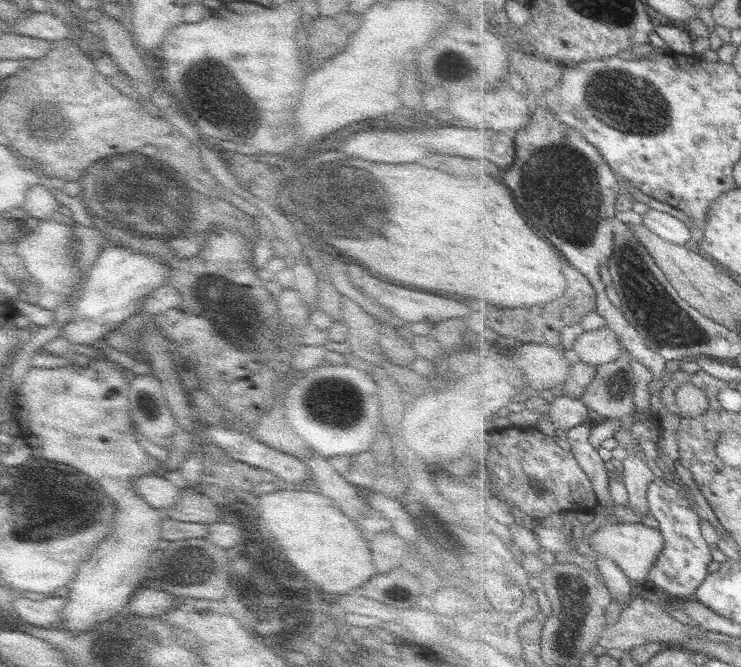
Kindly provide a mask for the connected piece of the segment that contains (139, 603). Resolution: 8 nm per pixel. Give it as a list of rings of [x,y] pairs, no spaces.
[[[143,586],[129,602],[129,610],[142,616],[164,616],[174,606],[174,594],[166,590],[154,590],[153,586]]]

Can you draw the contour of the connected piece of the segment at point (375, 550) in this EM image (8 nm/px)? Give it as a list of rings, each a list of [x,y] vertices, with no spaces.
[[[392,530],[378,532],[376,538],[370,542],[370,548],[372,548],[372,558],[376,564],[376,570],[380,574],[396,568],[406,554],[406,546],[400,542],[400,538]]]

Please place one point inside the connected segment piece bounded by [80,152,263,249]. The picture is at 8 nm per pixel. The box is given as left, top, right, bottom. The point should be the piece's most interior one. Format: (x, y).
(143, 194)

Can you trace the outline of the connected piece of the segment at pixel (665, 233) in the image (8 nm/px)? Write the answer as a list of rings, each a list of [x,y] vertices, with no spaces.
[[[658,207],[650,208],[643,215],[645,225],[667,241],[677,245],[688,244],[692,240],[692,230],[682,220],[667,212],[660,211]]]

